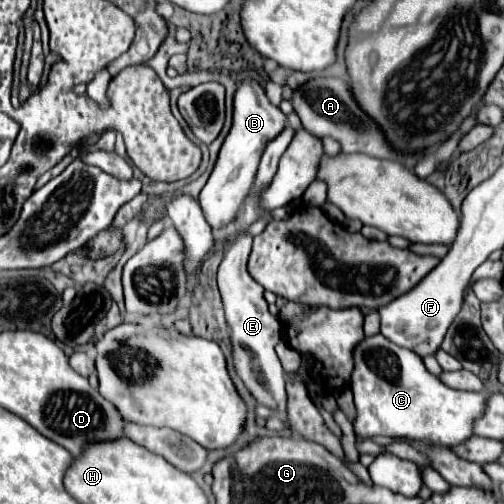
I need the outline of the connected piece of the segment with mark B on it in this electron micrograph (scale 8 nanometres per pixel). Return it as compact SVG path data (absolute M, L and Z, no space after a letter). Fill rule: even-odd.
M243 81L241 87L235 93L235 109L233 109L233 125L229 135L225 137L217 163L205 183L205 187L199 193L199 205L203 209L203 215L213 227L213 231L227 227L231 221L235 221L235 215L239 215L245 197L251 191L251 185L255 181L259 159L271 139L275 139L287 125L287 117L279 107L275 107L263 87L257 81Z

